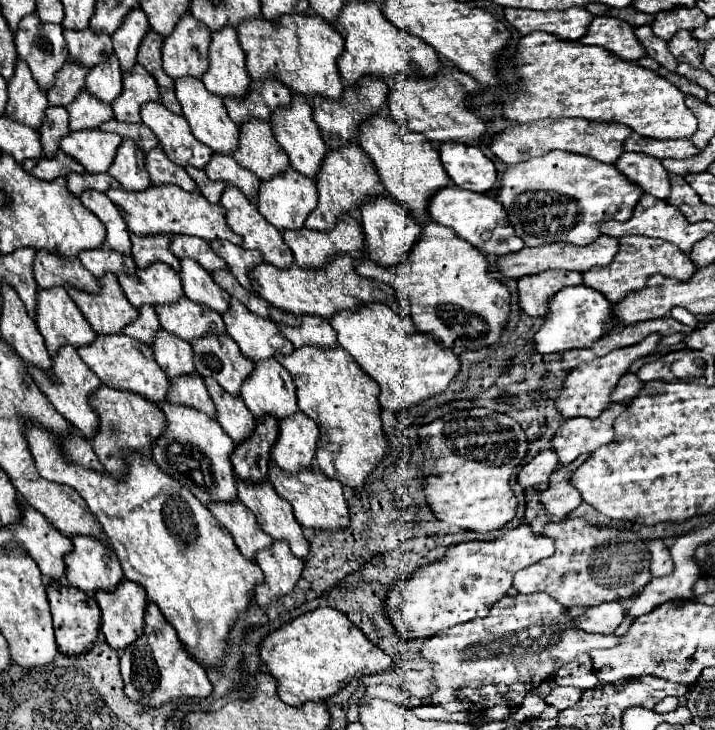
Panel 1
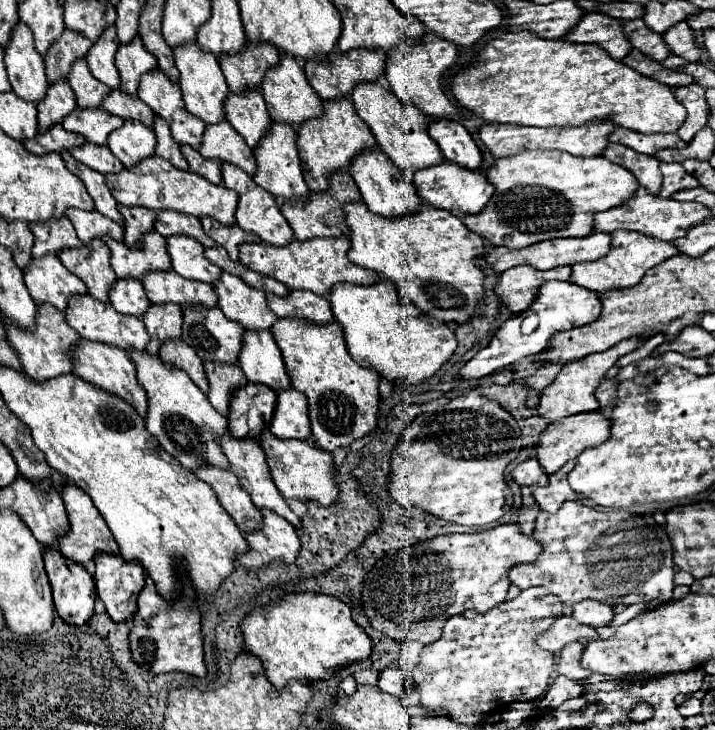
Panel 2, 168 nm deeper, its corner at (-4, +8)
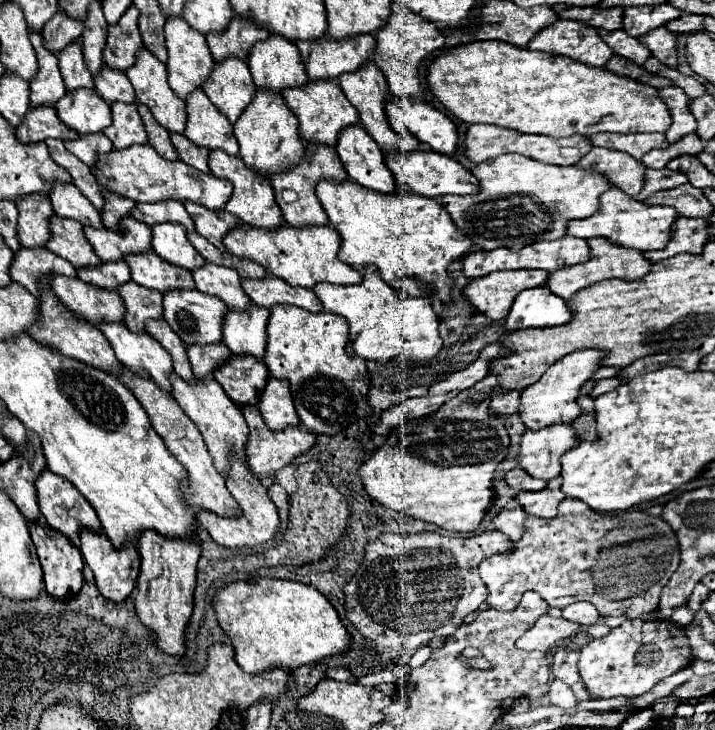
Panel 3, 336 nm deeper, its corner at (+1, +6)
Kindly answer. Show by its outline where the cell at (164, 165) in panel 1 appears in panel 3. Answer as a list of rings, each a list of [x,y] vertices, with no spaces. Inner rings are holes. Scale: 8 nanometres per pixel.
[[[138,105],[138,111],[140,111],[140,117],[144,121],[150,145],[158,151],[160,157],[164,157],[168,161],[176,161],[178,153],[176,153],[176,149],[174,149],[174,145],[170,141],[170,133],[152,117],[152,113],[150,113],[150,109],[146,105]]]

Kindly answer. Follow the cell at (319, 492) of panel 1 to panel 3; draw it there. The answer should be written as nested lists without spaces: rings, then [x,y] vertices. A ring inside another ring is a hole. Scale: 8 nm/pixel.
[[[242,411],[244,413],[244,419],[250,427],[250,435],[248,435],[248,465],[250,469],[254,471],[254,475],[260,479],[260,481],[270,481],[274,479],[274,475],[286,467],[286,465],[292,465],[292,461],[296,457],[300,457],[302,453],[310,451],[314,445],[316,445],[316,437],[308,431],[302,431],[298,427],[292,427],[292,429],[286,429],[286,431],[270,431],[260,415],[260,411]]]

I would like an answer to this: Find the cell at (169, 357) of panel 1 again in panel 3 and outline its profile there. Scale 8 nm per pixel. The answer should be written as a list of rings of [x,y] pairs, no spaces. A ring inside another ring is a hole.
[[[134,281],[122,287],[120,297],[126,305],[126,327],[132,333],[144,333],[148,319],[162,319],[162,293],[138,287]]]

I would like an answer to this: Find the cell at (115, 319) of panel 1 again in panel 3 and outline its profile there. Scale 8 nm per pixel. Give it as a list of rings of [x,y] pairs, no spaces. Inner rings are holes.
[[[52,217],[50,223],[52,223],[52,239],[46,245],[46,249],[70,261],[76,269],[98,267],[102,263],[98,255],[92,251],[92,245],[88,243],[84,235],[84,227],[80,223],[58,217]]]

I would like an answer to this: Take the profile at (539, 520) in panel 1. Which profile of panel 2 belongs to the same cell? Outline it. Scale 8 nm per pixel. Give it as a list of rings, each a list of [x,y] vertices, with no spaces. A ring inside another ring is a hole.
[[[523,487],[523,505],[517,511],[517,523],[519,523],[519,527],[525,535],[533,533],[537,513],[539,513],[539,507],[537,507],[533,495],[531,495],[531,487]]]

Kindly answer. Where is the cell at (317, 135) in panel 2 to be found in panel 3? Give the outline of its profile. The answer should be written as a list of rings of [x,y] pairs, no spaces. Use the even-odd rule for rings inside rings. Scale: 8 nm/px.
[[[336,81],[306,83],[306,87],[294,87],[294,89],[286,91],[286,95],[282,95],[282,97],[284,97],[286,105],[292,109],[294,117],[298,119],[298,133],[306,145],[320,143],[320,145],[336,147],[342,129],[346,129],[350,125],[358,125],[358,111],[350,105],[350,101],[346,99],[346,95],[342,93],[342,89],[338,87]]]

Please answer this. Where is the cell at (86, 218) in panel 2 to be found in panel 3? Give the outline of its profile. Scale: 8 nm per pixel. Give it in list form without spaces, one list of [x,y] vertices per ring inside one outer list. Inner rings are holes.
[[[56,183],[54,191],[50,193],[50,203],[58,217],[74,219],[82,225],[104,229],[104,223],[100,219],[100,213],[96,211],[96,207],[90,205],[90,201],[74,185]]]

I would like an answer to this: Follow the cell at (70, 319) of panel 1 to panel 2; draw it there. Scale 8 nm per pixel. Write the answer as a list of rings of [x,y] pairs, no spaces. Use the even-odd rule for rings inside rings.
[[[51,253],[47,257],[31,259],[27,269],[23,269],[23,273],[25,273],[25,285],[27,285],[29,293],[31,293],[31,297],[35,299],[35,303],[51,303],[59,311],[65,311],[69,297],[87,293],[83,281],[79,281],[71,271],[67,271],[65,265],[59,261],[59,257],[51,255]]]

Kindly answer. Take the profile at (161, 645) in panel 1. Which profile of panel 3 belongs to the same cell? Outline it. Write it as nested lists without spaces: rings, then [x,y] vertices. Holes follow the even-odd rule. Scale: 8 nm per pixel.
[[[146,531],[140,537],[138,551],[142,557],[138,591],[134,607],[140,623],[152,633],[154,645],[166,655],[182,657],[186,647],[186,627],[192,617],[194,589],[196,589],[196,563],[200,559],[200,545],[186,539],[166,539],[154,531]]]

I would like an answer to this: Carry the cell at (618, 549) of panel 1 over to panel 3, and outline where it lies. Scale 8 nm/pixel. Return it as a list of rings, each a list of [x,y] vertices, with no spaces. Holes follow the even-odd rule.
[[[564,499],[558,507],[558,515],[554,519],[542,519],[542,517],[528,517],[524,523],[524,535],[514,545],[514,551],[506,555],[494,555],[482,561],[480,565],[480,577],[488,587],[488,603],[490,607],[498,611],[510,611],[514,609],[524,591],[536,591],[544,601],[548,601],[550,607],[564,609],[577,601],[588,601],[598,607],[600,615],[626,615],[628,617],[642,617],[644,613],[652,611],[658,605],[660,591],[664,583],[672,577],[672,573],[678,567],[680,551],[676,535],[668,529],[668,533],[658,533],[652,537],[634,539],[628,543],[618,545],[606,545],[598,547],[598,511],[592,511],[586,507],[586,503],[578,499]]]

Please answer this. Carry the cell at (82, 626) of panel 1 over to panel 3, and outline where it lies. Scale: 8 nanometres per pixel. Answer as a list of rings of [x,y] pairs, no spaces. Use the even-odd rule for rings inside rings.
[[[38,523],[38,527],[30,527],[30,535],[42,563],[48,595],[60,601],[68,601],[70,597],[76,597],[84,585],[84,573],[82,573],[84,561],[82,561],[80,551],[72,543],[66,543],[66,539],[58,535],[58,531],[50,531],[50,527],[46,527],[44,523]]]

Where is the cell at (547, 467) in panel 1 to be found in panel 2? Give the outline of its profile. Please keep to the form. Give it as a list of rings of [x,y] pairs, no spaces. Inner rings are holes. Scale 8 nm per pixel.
[[[527,459],[523,463],[519,463],[513,471],[511,471],[511,477],[517,485],[547,485],[547,473],[541,469],[539,461],[537,459]]]

